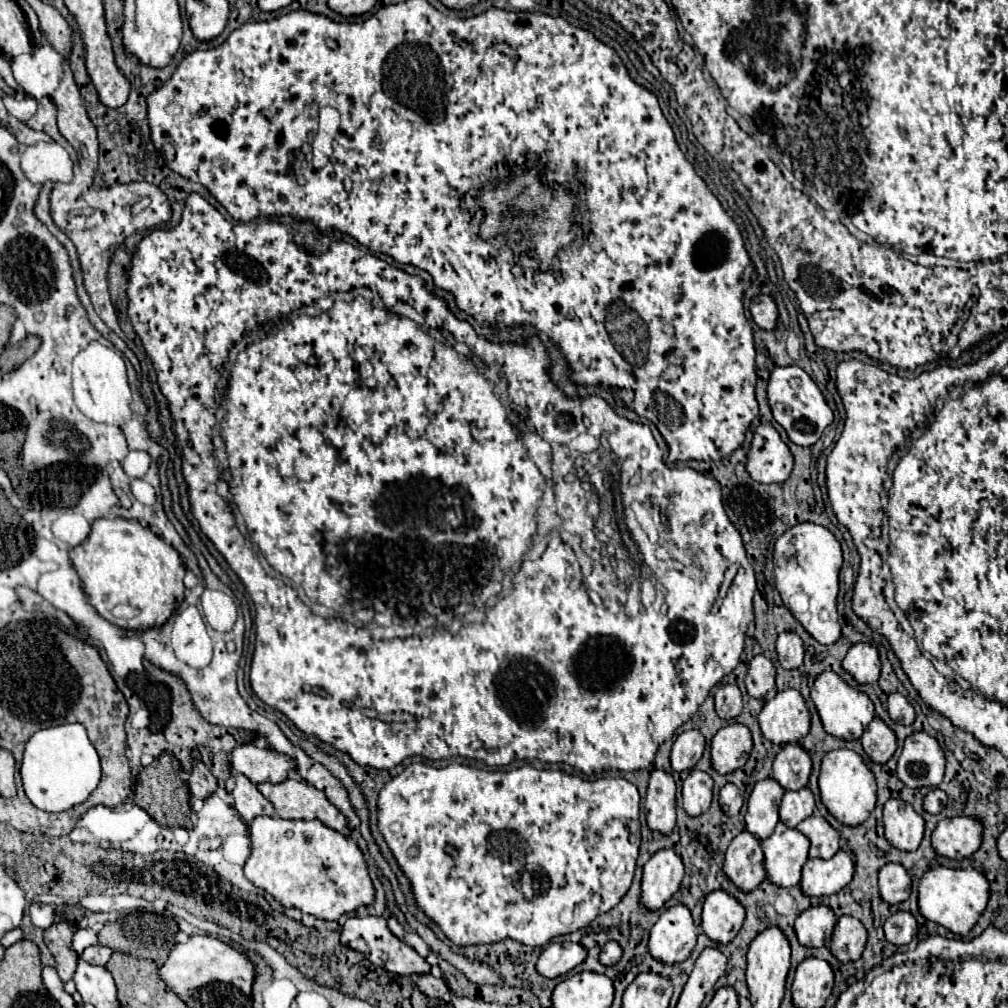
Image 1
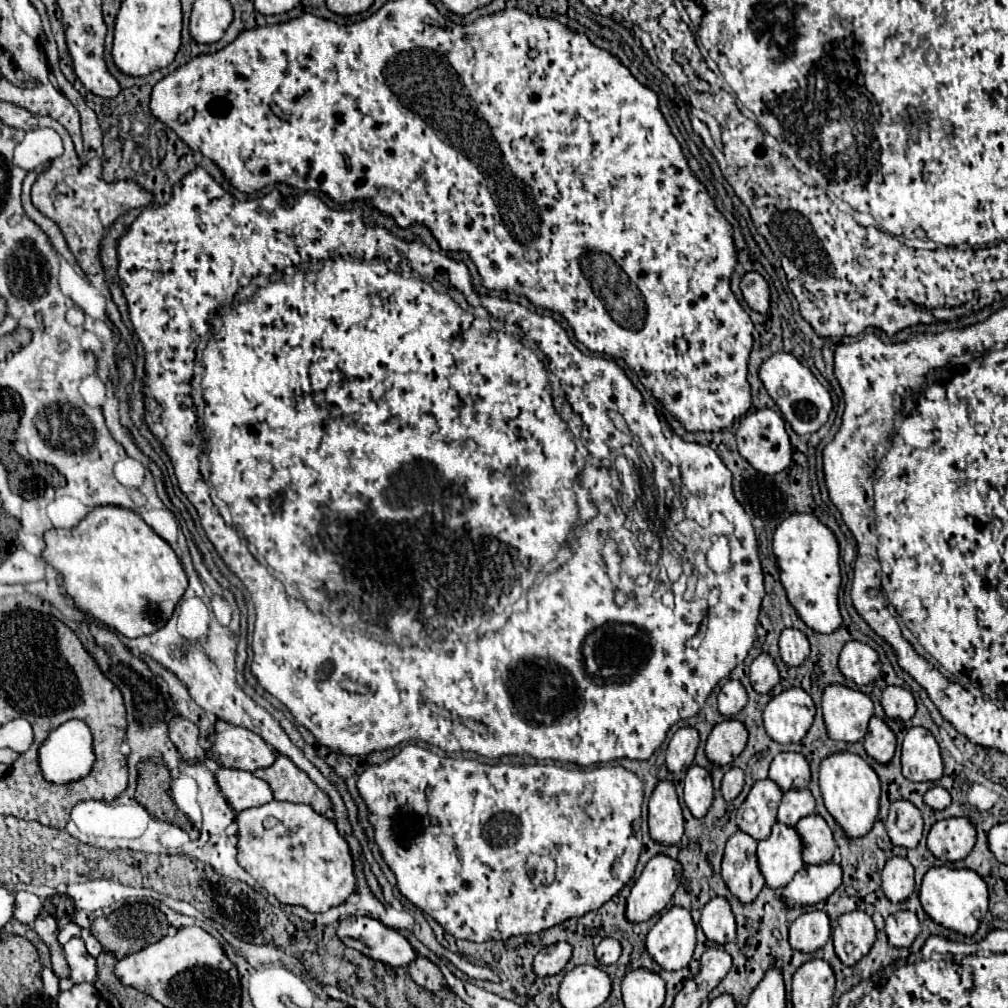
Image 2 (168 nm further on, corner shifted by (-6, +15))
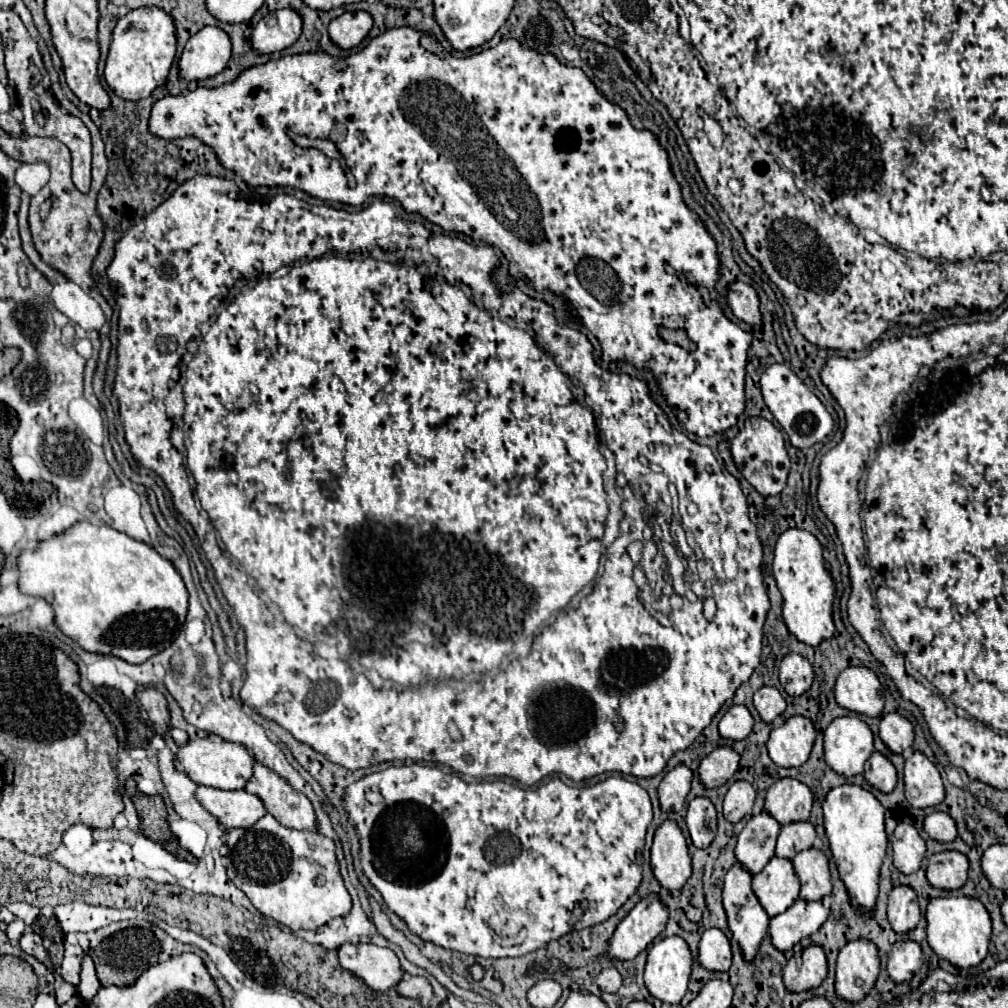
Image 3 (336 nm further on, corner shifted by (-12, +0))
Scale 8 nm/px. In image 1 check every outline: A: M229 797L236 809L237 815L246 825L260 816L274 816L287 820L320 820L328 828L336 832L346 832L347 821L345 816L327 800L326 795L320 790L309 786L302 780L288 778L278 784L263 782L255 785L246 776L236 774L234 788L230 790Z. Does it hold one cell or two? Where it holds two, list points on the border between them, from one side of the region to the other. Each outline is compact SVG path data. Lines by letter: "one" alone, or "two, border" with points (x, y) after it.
A: two, border (257, 785), (257, 789), (272, 805), (275, 814)

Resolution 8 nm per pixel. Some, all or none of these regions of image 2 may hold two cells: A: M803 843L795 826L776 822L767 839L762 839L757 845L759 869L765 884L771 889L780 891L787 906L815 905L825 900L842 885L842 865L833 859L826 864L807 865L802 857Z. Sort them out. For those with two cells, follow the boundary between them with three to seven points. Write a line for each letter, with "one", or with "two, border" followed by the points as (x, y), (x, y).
A: two, border (805, 864), (791, 878), (779, 890)

